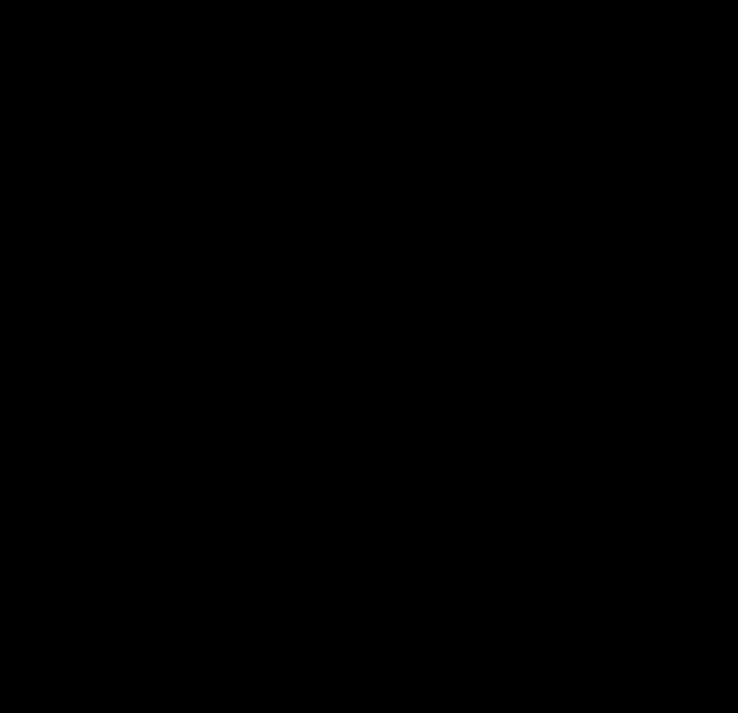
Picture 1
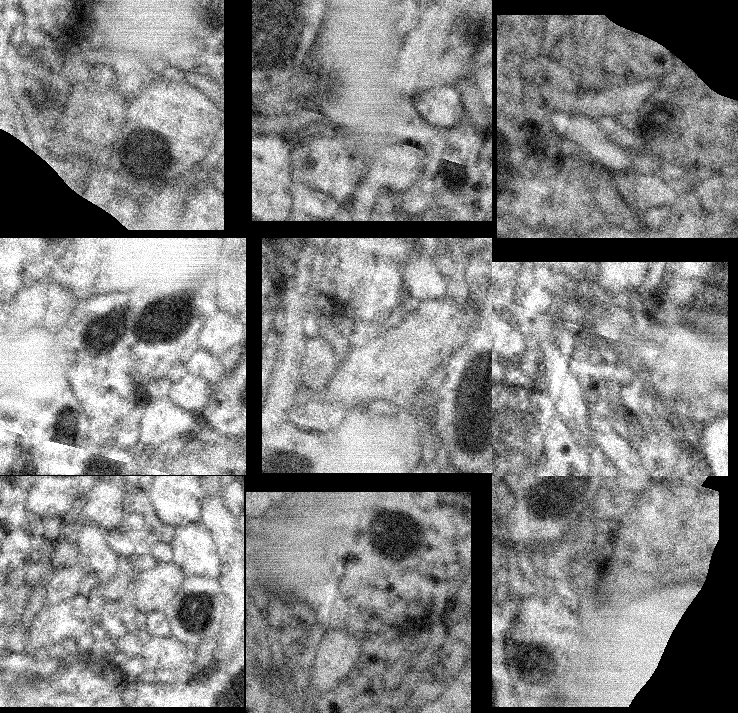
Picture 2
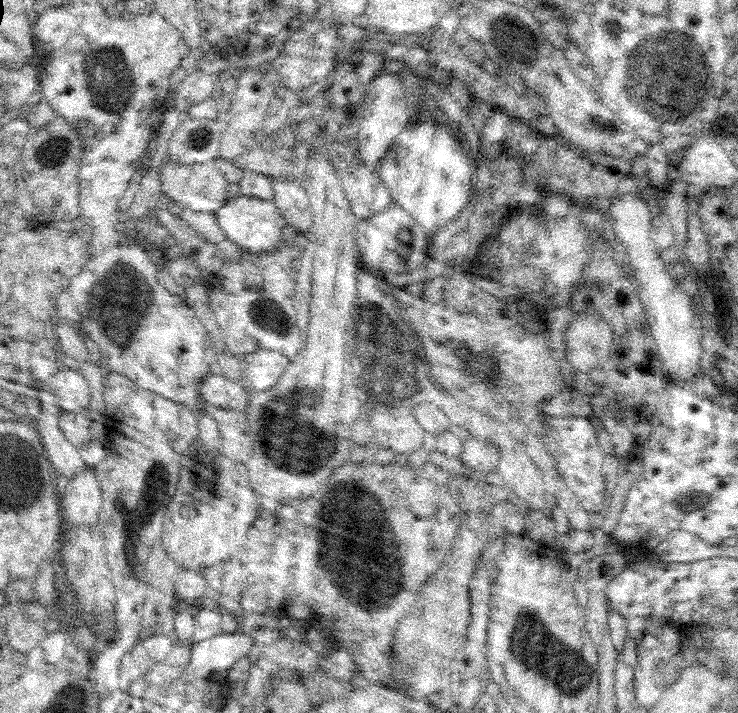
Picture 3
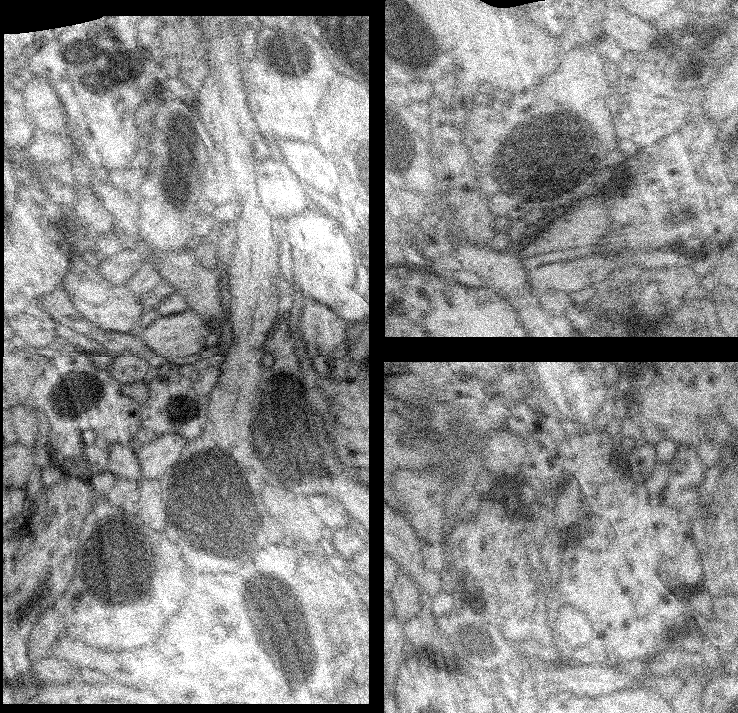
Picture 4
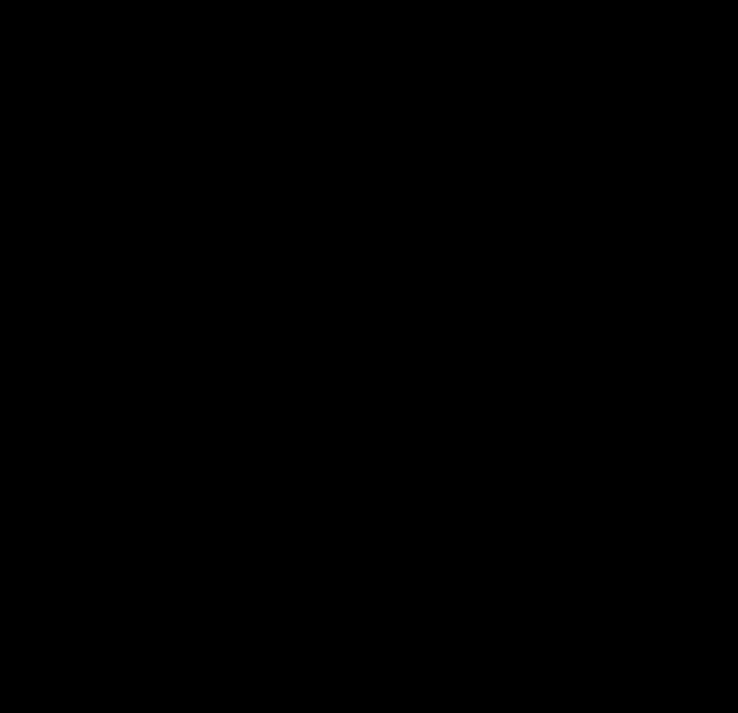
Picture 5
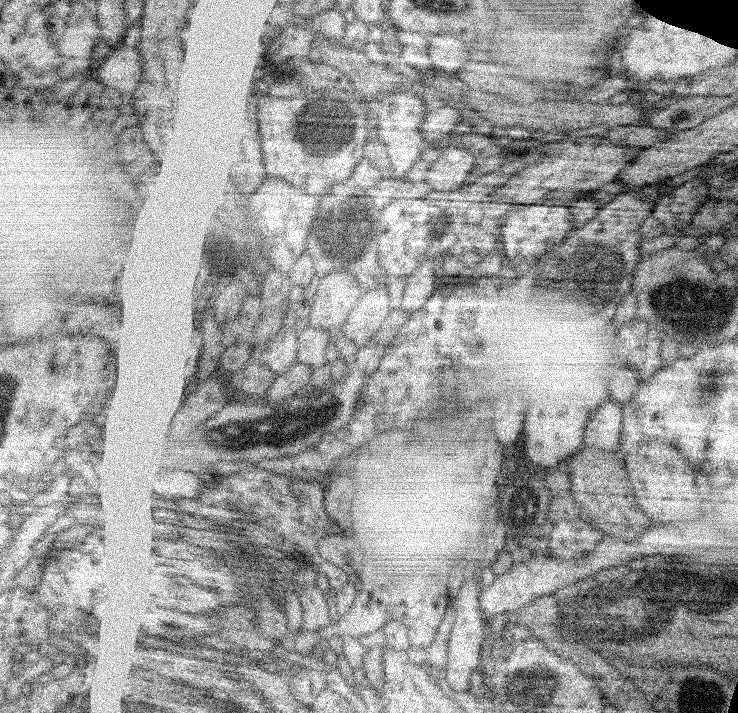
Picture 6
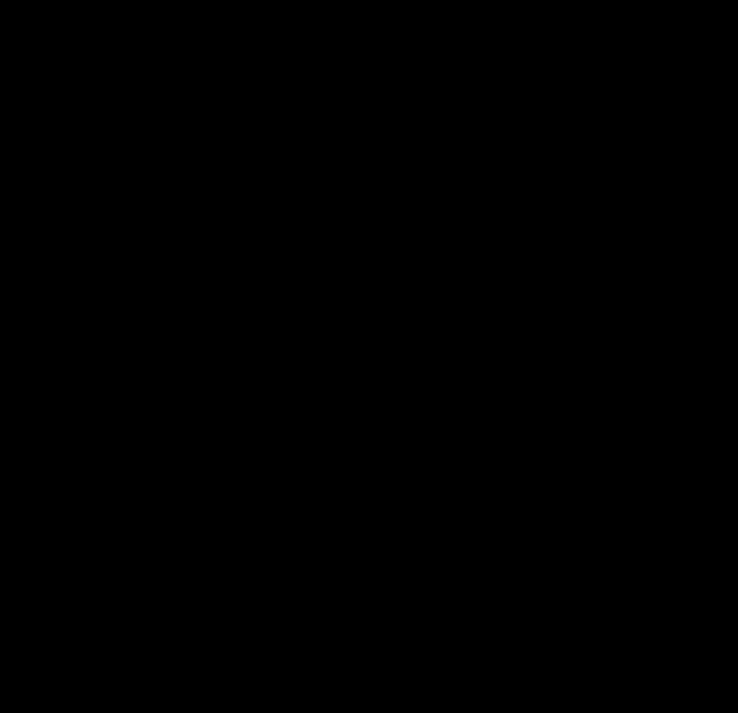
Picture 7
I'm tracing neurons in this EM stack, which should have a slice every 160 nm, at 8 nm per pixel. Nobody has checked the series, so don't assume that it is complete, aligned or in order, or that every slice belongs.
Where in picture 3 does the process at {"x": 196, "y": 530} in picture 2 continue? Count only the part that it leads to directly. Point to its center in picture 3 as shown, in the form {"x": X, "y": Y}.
{"x": 200, "y": 187}

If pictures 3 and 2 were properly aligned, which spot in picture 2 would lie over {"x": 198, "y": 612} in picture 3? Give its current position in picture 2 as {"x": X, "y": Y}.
{"x": 651, "y": 203}

